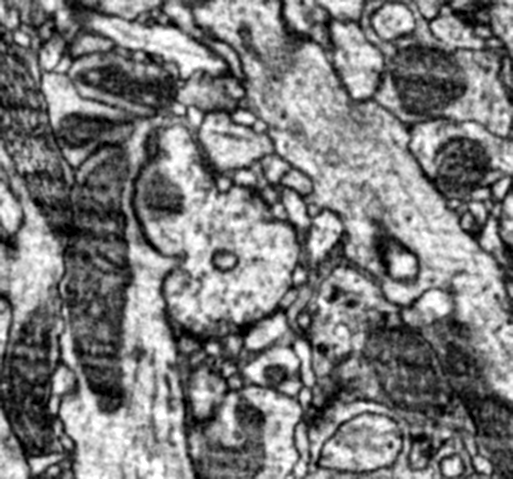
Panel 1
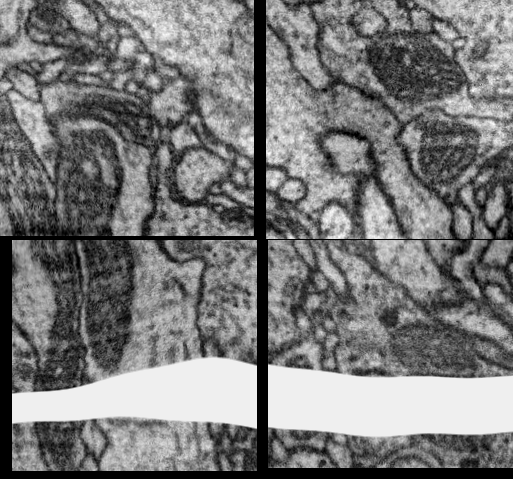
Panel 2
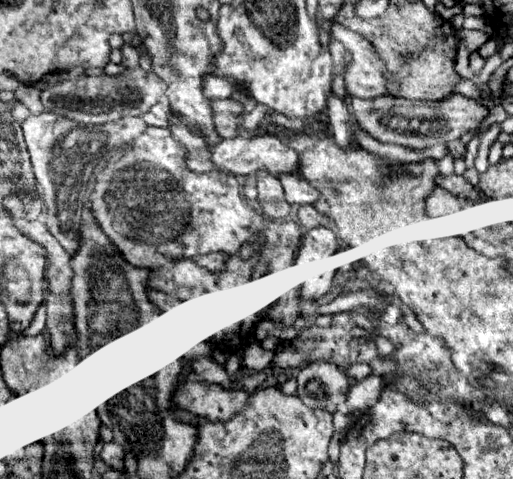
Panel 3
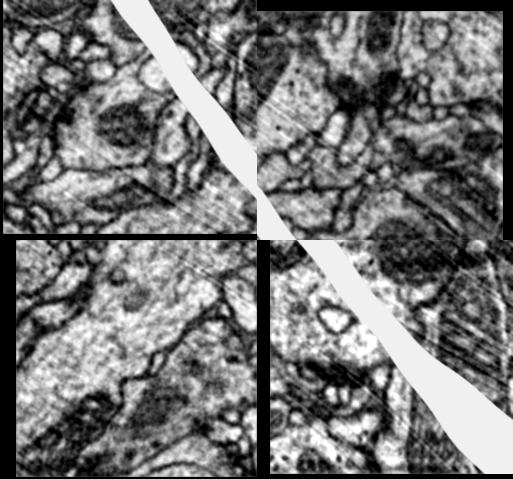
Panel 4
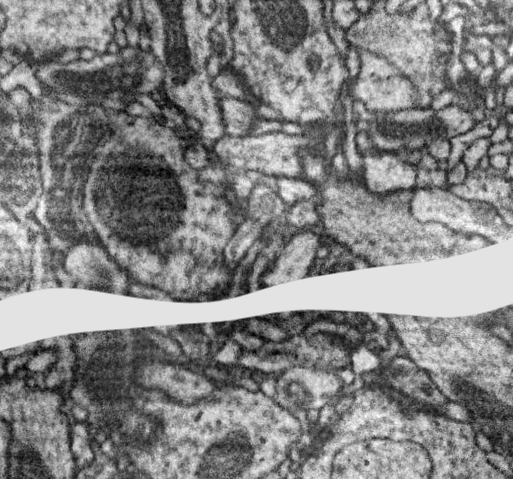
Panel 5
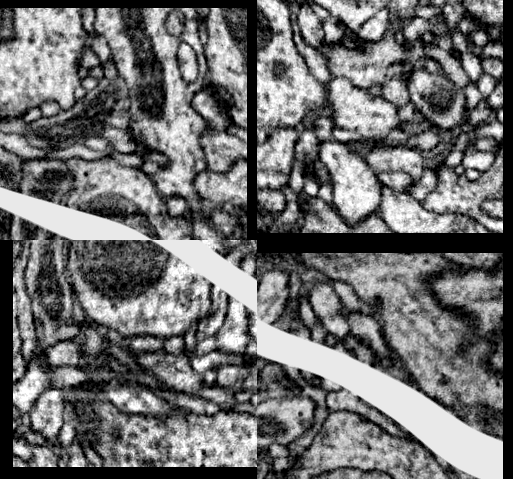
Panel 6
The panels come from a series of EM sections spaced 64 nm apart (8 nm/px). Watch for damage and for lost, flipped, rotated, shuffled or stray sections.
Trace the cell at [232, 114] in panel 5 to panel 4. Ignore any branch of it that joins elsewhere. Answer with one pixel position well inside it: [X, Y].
[326, 174]

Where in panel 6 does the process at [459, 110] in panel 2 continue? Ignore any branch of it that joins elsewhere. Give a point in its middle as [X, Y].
[366, 63]

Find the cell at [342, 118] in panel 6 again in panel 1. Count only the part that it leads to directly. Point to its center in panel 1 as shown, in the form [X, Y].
[359, 65]

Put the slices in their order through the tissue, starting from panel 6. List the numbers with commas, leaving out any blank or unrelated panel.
6, 5, 3, 4, 1, 2

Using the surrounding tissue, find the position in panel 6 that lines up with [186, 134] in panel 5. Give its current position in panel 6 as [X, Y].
[160, 174]

